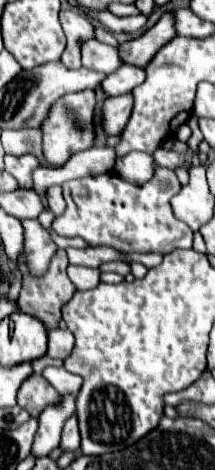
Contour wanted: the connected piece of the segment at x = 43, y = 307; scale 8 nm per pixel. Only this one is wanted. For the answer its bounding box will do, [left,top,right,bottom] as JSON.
[18,249,76,329]

